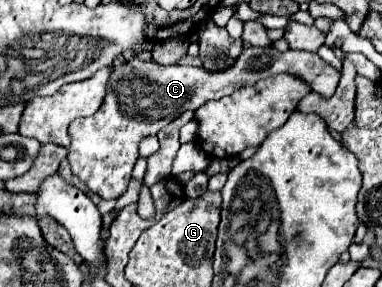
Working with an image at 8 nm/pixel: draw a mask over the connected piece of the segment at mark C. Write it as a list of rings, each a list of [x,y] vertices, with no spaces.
[[[256,46],[246,48],[242,52],[242,56],[236,60],[236,64],[232,66],[232,70],[228,68],[224,72],[208,72],[202,66],[200,68],[178,66],[178,64],[162,66],[162,64],[156,64],[154,60],[144,62],[140,58],[130,58],[122,66],[112,66],[112,78],[108,80],[108,94],[106,94],[106,98],[114,96],[116,102],[106,102],[106,98],[104,98],[100,110],[96,110],[94,116],[80,118],[80,120],[74,120],[70,124],[70,128],[68,128],[68,134],[70,134],[70,140],[72,140],[72,144],[68,148],[70,168],[102,200],[116,200],[126,190],[126,186],[130,182],[132,168],[134,168],[134,162],[138,158],[138,144],[140,144],[142,138],[158,134],[160,128],[164,128],[168,122],[172,122],[184,110],[192,110],[194,112],[194,110],[198,110],[208,100],[220,100],[222,96],[228,96],[228,94],[232,94],[238,88],[250,86],[250,84],[254,84],[258,80],[282,74],[282,72],[294,74],[296,78],[302,78],[312,88],[312,92],[316,92],[316,94],[320,94],[324,98],[330,98],[336,92],[336,86],[338,86],[338,80],[340,80],[340,74],[332,66],[328,66],[314,52],[300,52],[300,50],[278,52],[276,48],[256,48]]]

